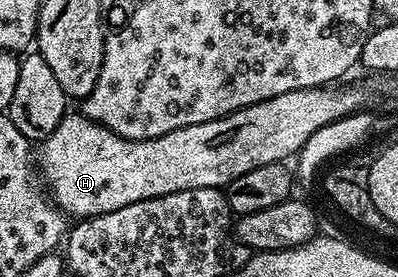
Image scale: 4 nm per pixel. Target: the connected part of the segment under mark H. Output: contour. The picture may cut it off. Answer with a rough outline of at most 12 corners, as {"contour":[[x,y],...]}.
{"contour":[[288,90],[160,138],[68,114],[36,164],[70,218],[225,189],[363,111]]}

